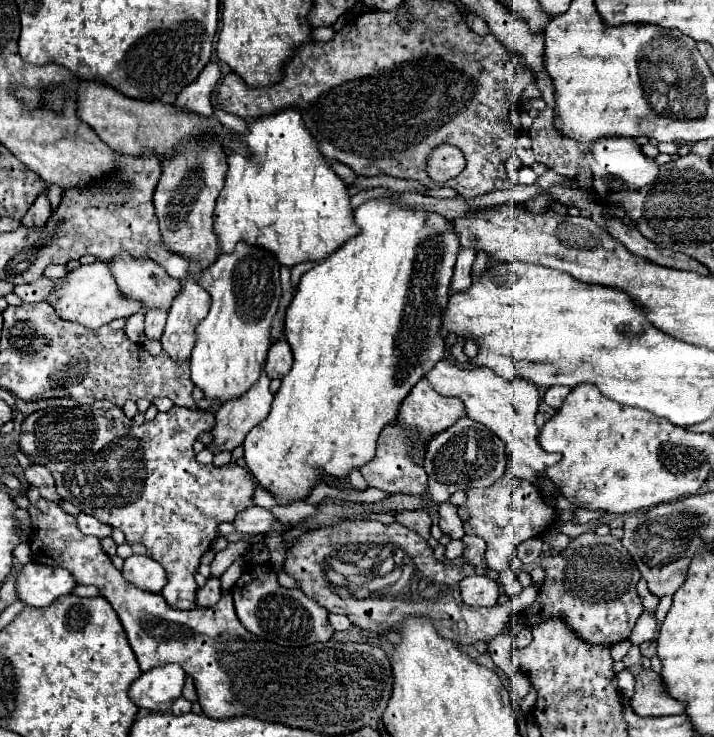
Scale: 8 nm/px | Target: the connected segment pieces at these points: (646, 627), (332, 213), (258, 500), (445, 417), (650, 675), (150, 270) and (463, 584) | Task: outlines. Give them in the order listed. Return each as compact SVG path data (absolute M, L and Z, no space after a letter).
M642 615L642 617L638 619L638 623L636 623L636 627L632 629L628 641L630 641L632 645L640 645L640 643L644 643L644 641L650 641L650 639L654 637L654 633L656 633L654 615Z
M286 109L282 113L252 121L250 133L242 135L240 141L248 145L254 157L242 157L236 153L228 157L226 185L216 201L214 211L214 231L218 235L222 253L234 251L238 241L254 243L270 251L282 267L292 269L298 263L328 259L338 247L342 247L342 243L358 233L348 189L342 179L326 165L324 155L320 155L316 141L306 131L302 115L296 109Z
M256 485L254 492L254 502L257 506L271 509L271 507L278 505L278 502L270 493L264 490L259 485Z
M422 379L402 401L396 423L422 431L422 443L428 445L432 435L446 431L446 427L452 427L462 415L466 415L466 411L460 399L438 395L432 385Z
M638 671L636 673L634 695L630 699L630 707L640 717L660 717L660 715L680 715L684 713L684 703L672 699L662 693L662 679L654 671Z
M122 251L106 263L110 263L110 271L112 271L122 295L128 297L128 299L140 301L144 311L170 309L170 303L174 301L174 295L178 295L178 291L182 289L182 283L178 279L172 279L164 271L164 267L160 267L158 263L154 263L150 259L132 259L132 255L126 255L126 251Z
M470 575L460 581L460 595L470 607L492 607L498 601L498 583L488 575Z

